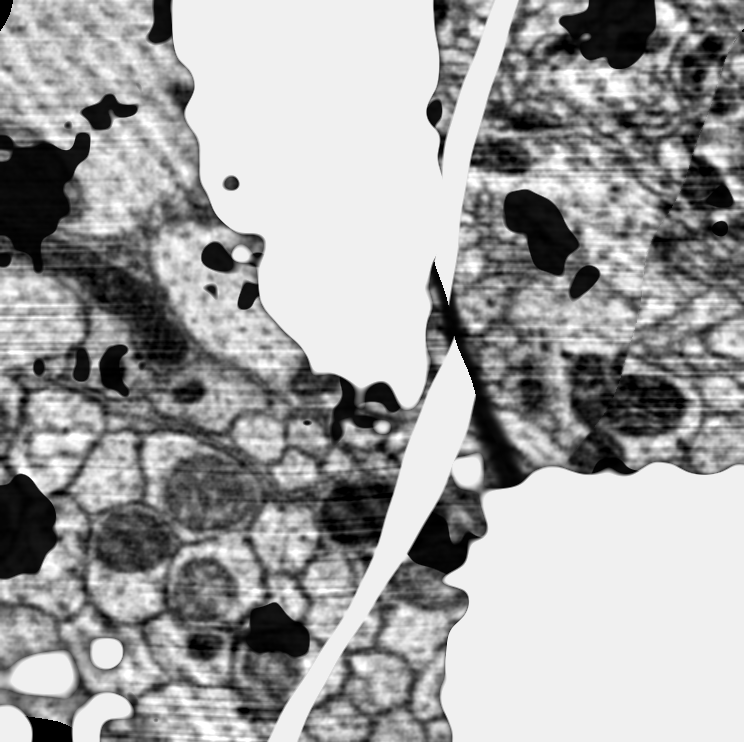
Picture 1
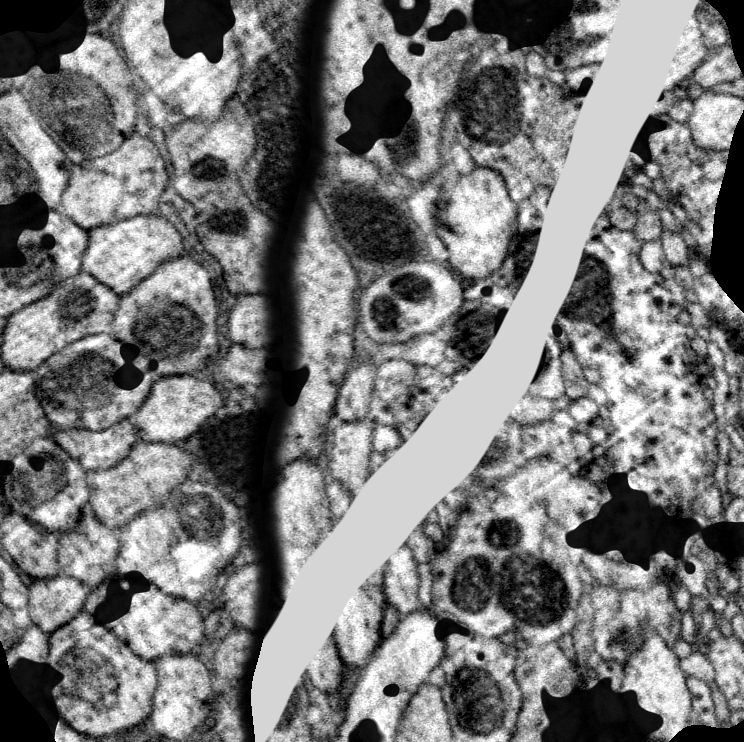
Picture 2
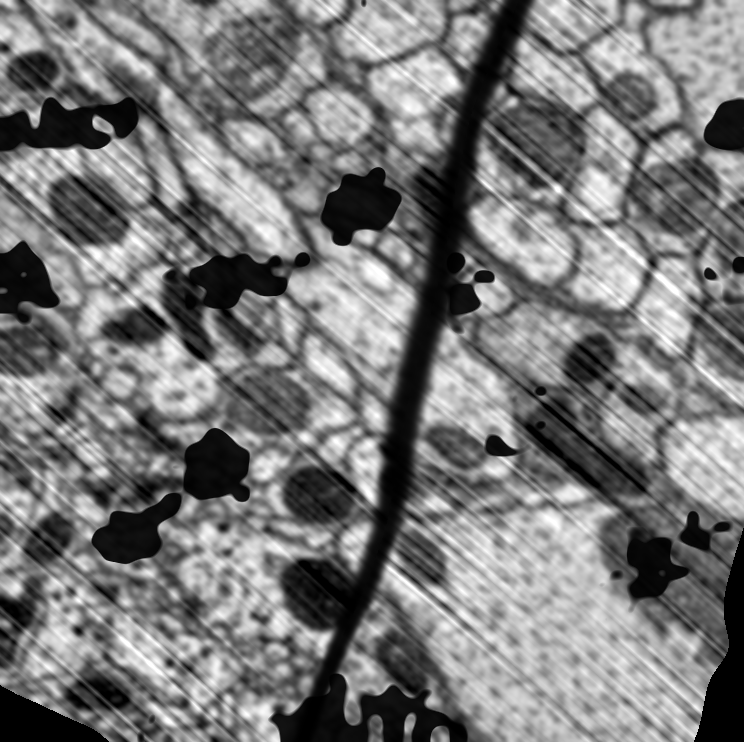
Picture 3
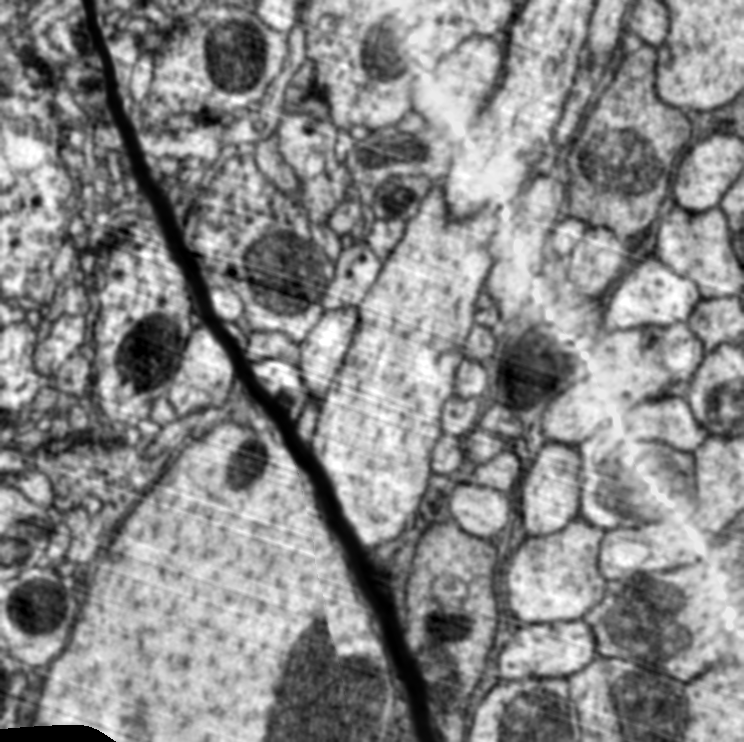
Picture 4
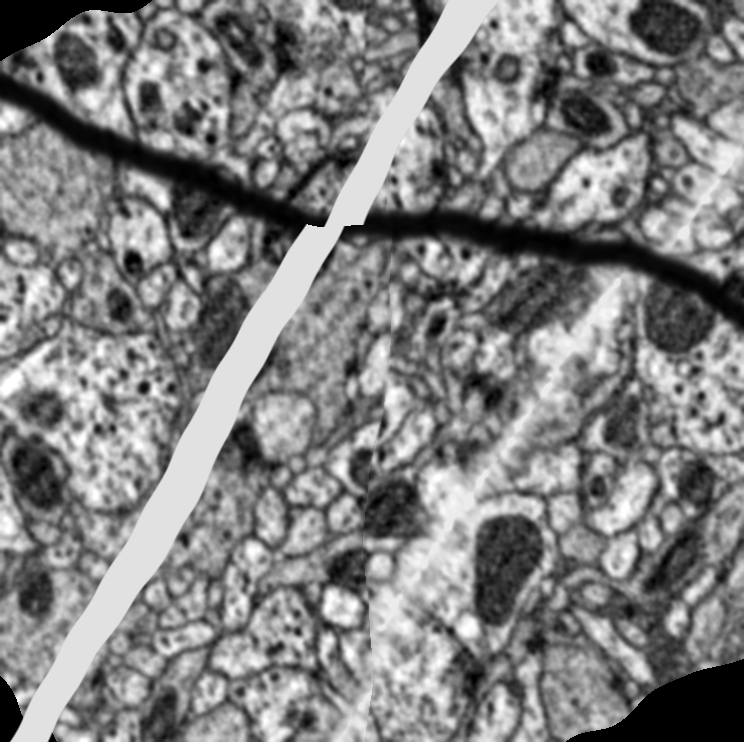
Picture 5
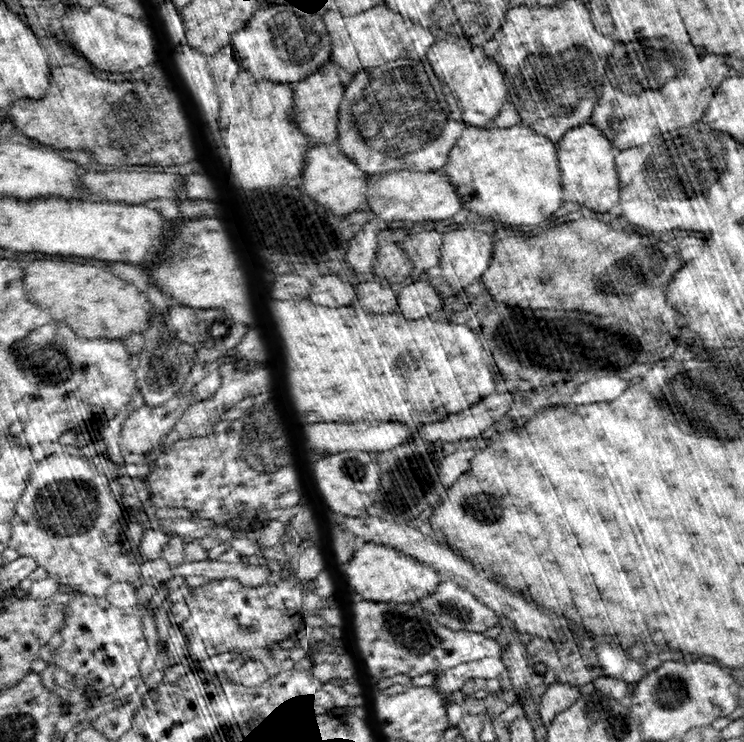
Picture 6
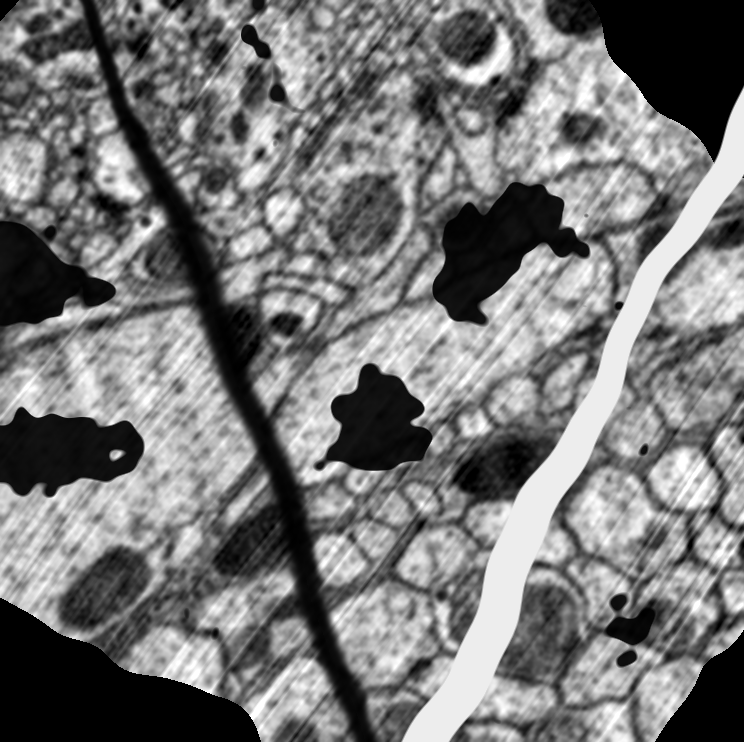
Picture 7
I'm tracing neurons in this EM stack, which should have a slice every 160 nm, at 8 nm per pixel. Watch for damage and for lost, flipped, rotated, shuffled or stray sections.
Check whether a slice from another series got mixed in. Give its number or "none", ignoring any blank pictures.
5

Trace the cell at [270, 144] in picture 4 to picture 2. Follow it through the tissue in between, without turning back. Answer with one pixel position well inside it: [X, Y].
[640, 575]

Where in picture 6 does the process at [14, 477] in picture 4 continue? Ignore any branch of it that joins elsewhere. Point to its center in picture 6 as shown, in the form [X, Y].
[560, 696]

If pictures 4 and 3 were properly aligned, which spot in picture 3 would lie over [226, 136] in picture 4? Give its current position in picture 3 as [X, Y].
[98, 393]

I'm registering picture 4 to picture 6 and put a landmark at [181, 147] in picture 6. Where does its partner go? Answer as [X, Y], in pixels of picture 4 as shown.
[591, 210]

